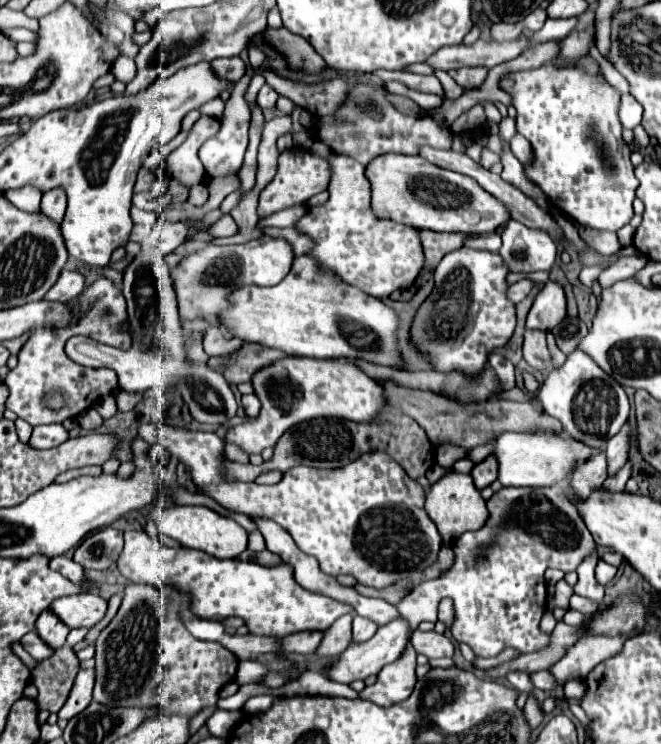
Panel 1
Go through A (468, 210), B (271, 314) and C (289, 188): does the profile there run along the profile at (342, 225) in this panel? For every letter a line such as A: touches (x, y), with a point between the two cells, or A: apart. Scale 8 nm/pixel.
A: touches (384, 216)
B: touches (340, 279)
C: touches (329, 164)

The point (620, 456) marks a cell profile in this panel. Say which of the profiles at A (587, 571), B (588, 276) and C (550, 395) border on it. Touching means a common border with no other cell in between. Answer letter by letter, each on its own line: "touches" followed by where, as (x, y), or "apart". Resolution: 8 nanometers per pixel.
A: apart
B: apart
C: touches (615, 434)

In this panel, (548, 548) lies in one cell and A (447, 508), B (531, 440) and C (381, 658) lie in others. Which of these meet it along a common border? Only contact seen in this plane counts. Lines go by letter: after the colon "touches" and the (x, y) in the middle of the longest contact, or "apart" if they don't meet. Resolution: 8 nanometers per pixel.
A: touches (476, 529)
B: touches (533, 486)
C: touches (407, 619)

